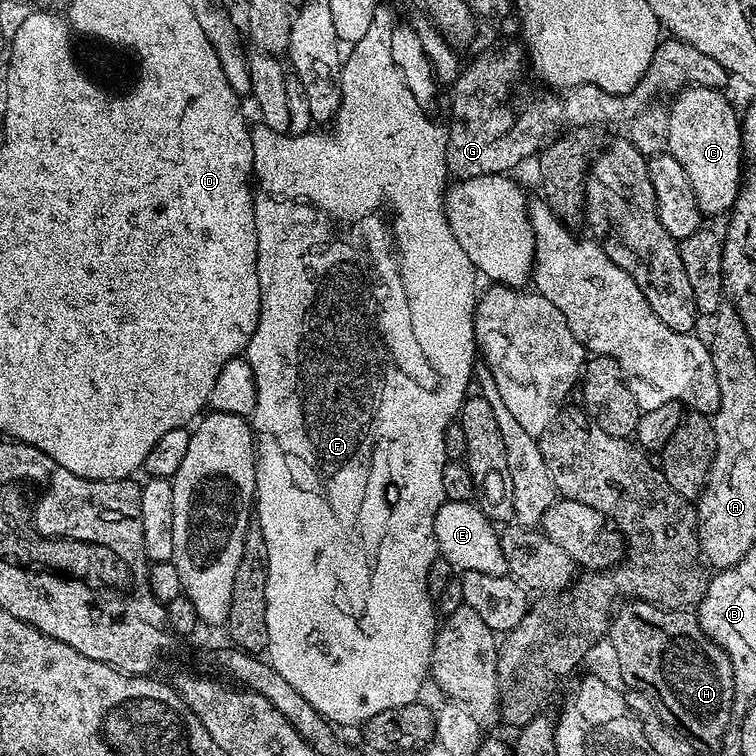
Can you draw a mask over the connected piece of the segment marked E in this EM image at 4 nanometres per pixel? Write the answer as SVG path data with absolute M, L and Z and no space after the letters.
M447 500L436 511L434 535L437 553L458 572L478 572L494 577L507 575L508 563L502 554L499 533L493 521L473 501Z

